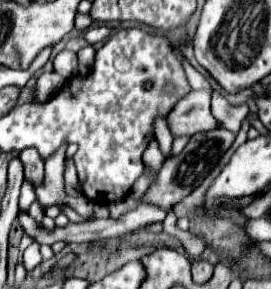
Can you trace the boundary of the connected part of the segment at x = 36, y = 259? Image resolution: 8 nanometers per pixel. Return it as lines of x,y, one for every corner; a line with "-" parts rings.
31,243
27,249
25,249
25,253
23,253
23,265
25,265
25,269
29,271
29,269
33,269
33,267
37,267
41,263
41,253
39,253
39,245
37,243

